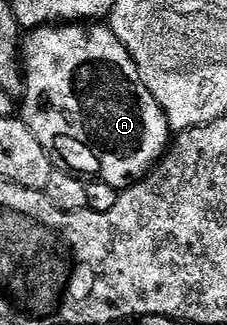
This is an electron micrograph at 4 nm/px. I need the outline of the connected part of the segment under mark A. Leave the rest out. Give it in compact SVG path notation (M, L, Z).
M55 24L52 26L39 26L37 30L29 31L25 35L20 46L20 58L24 63L24 77L26 80L26 93L20 102L20 117L28 124L32 136L40 140L40 144L46 149L47 154L58 158L67 171L73 175L81 176L86 180L97 180L104 184L112 184L119 192L127 190L129 186L141 182L159 162L162 155L166 153L172 142L172 131L166 113L156 104L156 96L148 92L144 80L140 80L140 72L124 44L112 33L106 24Z

